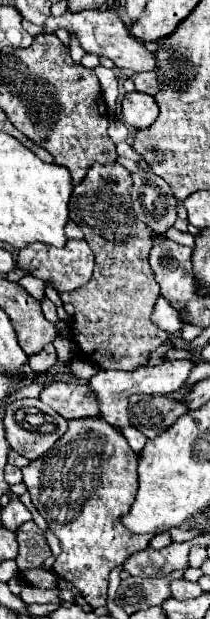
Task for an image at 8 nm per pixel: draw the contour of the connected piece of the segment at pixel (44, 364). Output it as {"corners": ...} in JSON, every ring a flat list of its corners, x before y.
{"corners":[[47,344,41,352,29,356,29,366,31,366,31,370,33,370,35,374,47,372,47,370,55,364,55,358,57,358,57,354,55,354,53,344]]}

